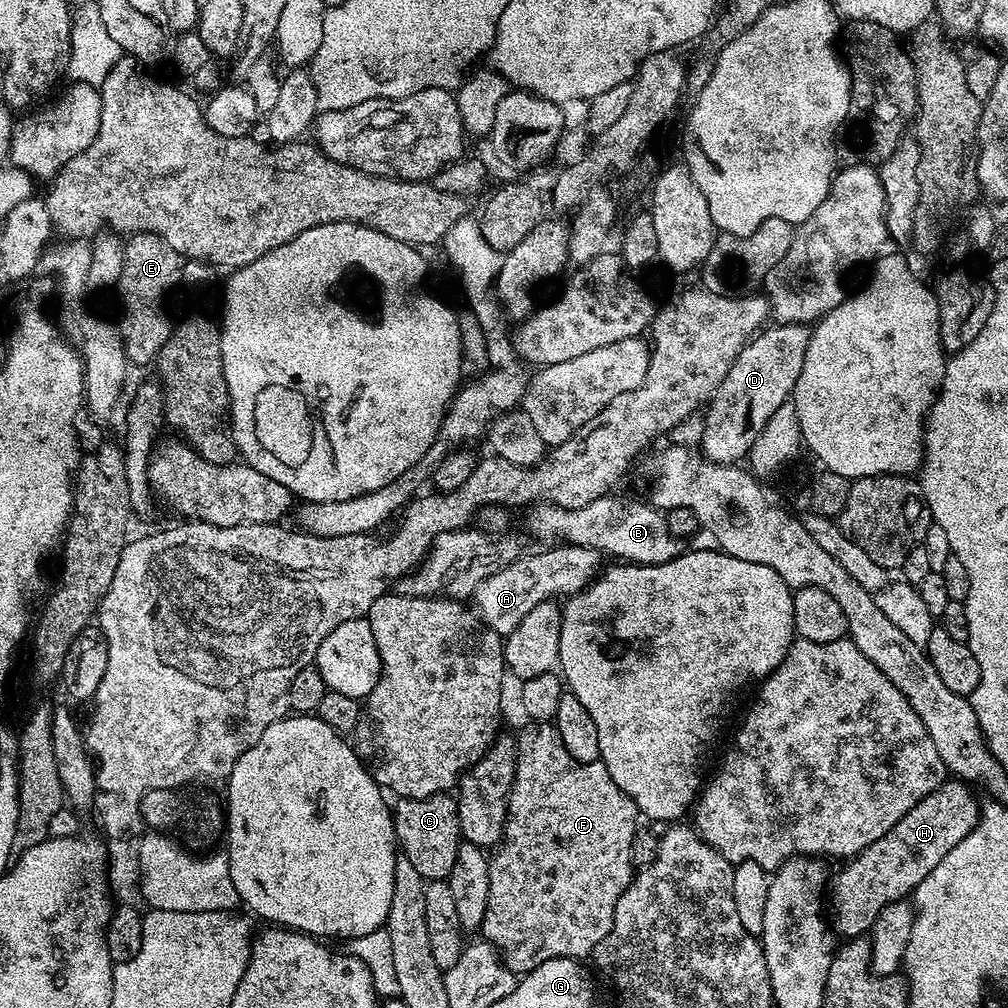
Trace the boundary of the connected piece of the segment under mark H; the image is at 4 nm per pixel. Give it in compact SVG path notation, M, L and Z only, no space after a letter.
M959 778L945 779L931 794L922 798L922 802L914 806L914 810L907 812L888 833L878 838L878 842L866 846L866 850L862 850L845 863L848 865L837 874L836 881L833 884L831 881L830 884L830 896L832 892L830 920L835 931L837 928L844 938L863 937L871 933L879 912L888 903L904 900L915 893L916 887L926 878L926 874L930 874L930 870L934 870L934 866L938 866L938 862L942 862L942 858L946 858L946 854L950 854L950 850L954 850L954 846L958 846L958 842L962 842L962 838L966 838L966 834L970 834L980 821L982 804L981 801L976 801L976 796L971 791L975 792Z

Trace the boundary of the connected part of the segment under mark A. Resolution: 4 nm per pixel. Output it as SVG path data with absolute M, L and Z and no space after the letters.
M556 544L548 552L538 552L531 556L520 556L498 574L480 582L472 595L478 615L484 624L501 636L513 632L514 627L530 614L539 602L555 597L561 589L563 595L583 592L602 572L602 554L597 548L587 548L581 544Z

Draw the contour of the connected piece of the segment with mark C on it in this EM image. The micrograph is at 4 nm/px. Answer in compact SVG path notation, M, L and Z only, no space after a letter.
M441 794L426 798L400 798L395 803L392 824L396 828L399 851L406 858L410 858L410 863L418 869L418 874L422 874L422 878L426 882L431 880L447 881L448 875L451 874L451 867L458 858L458 850L462 841L455 799L451 795Z

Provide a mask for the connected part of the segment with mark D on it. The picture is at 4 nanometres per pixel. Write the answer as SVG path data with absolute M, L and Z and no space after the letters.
M779 322L771 326L757 332L745 344L706 405L704 429L700 432L698 445L705 460L712 460L715 464L743 461L767 420L791 397L798 374L802 374L810 328L808 324Z

